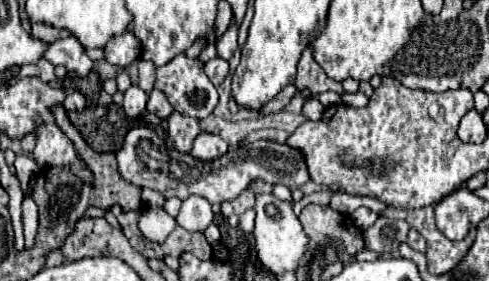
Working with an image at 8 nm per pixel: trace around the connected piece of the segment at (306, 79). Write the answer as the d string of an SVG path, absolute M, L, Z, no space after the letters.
M303 50L303 54L301 54L301 60L297 64L295 86L298 90L309 89L318 91L318 93L337 92L337 88L341 88L344 92L342 83L329 78L323 72L323 68L313 60L311 50Z

